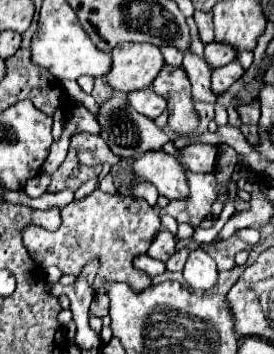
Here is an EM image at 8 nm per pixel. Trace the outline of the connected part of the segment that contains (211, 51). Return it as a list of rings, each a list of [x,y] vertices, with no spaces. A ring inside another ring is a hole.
[[[217,43],[205,45],[205,61],[209,63],[211,69],[231,63],[235,57],[237,57],[237,53],[233,53],[233,49],[229,49],[227,45],[217,45]]]

